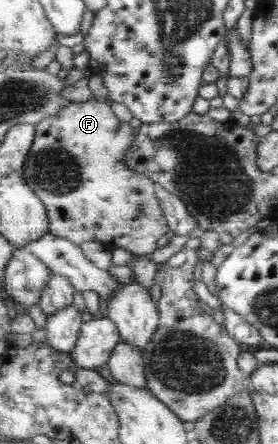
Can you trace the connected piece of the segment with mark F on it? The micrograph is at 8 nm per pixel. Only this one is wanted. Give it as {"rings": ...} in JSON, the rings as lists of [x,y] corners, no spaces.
{"rings":[[[92,99],[86,102],[68,102],[61,112],[38,124],[36,144],[25,165],[25,178],[48,206],[55,236],[73,240],[77,246],[95,240],[110,248],[124,248],[133,254],[153,254],[159,240],[172,227],[161,204],[159,185],[149,175],[133,170],[127,163],[128,152],[137,140],[137,130],[117,116],[109,102]]]}

